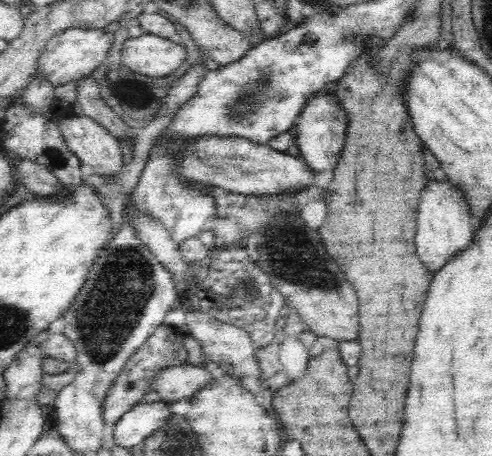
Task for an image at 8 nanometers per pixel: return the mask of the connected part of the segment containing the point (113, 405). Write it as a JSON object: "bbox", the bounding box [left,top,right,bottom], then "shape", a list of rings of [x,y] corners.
{"bbox":[102,324,188,437],"shape":[[[162,324],[154,330],[154,333],[128,358],[127,364],[120,370],[120,374],[112,383],[104,404],[102,404],[102,418],[106,430],[106,435],[112,437],[114,428],[118,420],[124,414],[131,412],[137,405],[142,402],[142,398],[151,392],[150,384],[168,368],[174,366],[188,365],[188,352],[184,348],[186,334],[179,328],[170,327]]]}

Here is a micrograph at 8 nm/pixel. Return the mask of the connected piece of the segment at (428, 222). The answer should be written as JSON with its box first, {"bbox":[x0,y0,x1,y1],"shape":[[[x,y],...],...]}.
{"bbox":[416,179,474,275],"shape":[[[448,179],[428,180],[422,190],[420,212],[418,212],[418,234],[416,234],[416,251],[424,268],[432,275],[436,274],[448,260],[452,260],[470,246],[474,228],[474,218],[461,192]]]}

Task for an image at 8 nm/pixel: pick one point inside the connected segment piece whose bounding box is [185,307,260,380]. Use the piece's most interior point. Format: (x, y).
(222, 343)

